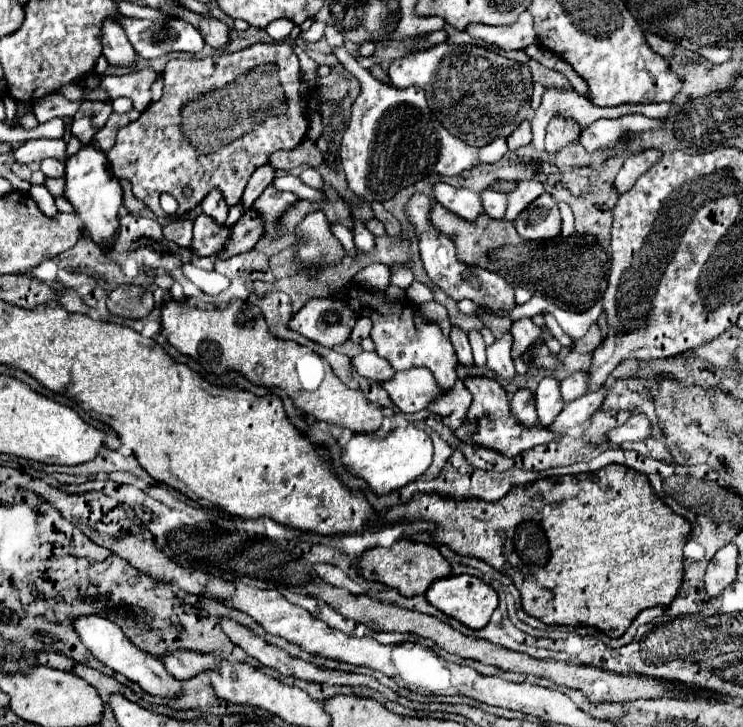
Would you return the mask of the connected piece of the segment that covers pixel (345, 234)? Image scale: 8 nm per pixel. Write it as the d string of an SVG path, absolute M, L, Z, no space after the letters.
M334 223L331 225L331 231L334 236L341 242L344 250L350 255L354 255L354 241L352 232L341 225L340 223Z

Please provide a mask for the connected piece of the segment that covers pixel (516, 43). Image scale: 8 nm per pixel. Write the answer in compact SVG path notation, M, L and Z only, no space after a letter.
M524 11L516 23L504 27L492 27L482 23L470 23L466 33L484 43L494 43L506 51L520 51L532 43L536 43L536 33L532 29L532 15Z

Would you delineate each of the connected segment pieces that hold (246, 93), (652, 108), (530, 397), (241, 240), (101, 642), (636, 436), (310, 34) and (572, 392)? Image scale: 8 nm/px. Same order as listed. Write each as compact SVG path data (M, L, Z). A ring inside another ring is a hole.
M256 43L256 45L250 45L250 47L242 49L242 51L236 51L236 53L224 51L224 53L206 57L206 59L202 59L202 61L198 61L198 59L172 59L172 61L168 61L166 69L164 69L164 93L162 93L162 99L156 101L156 103L150 103L150 105L142 111L140 119L136 119L134 123L122 127L122 131L118 131L116 145L114 145L106 155L108 155L110 163L112 163L112 169L114 169L116 177L120 177L120 179L122 179L122 177L124 177L124 179L130 179L130 183L132 183L132 193L134 193L138 199L142 199L158 217L164 217L164 211L160 209L160 203L158 203L160 193L170 193L170 195L178 201L178 211L176 211L176 215L184 215L186 211L190 211L192 207L196 207L196 205L204 199L204 195L206 195L210 189L214 189L214 187L218 187L218 189L224 193L226 203L232 207L232 205L236 205L236 203L240 201L242 191L244 191L244 187L246 187L246 183L248 183L248 179L250 179L250 175L254 173L256 167L266 165L268 159L270 159L270 155L272 155L274 151L278 151L278 149L294 149L294 147L304 139L304 135L306 135L306 131L308 131L308 101L306 101L306 97L300 95L300 85L302 85L302 79L300 79L298 59L296 59L296 55L294 55L290 43L274 43L274 45ZM186 185L192 187L190 199L184 199L184 197L182 197L182 189L184 189Z
M546 89L544 97L542 97L542 103L540 107L534 111L534 117L530 121L530 127L532 127L532 147L538 149L538 151L544 151L544 133L546 133L546 125L548 121L554 117L554 115L570 115L574 121L580 123L580 127L584 127L586 123L592 123L594 119L600 119L600 117L618 117L618 115L624 115L626 111L640 111L642 115L650 115L650 117L666 117L670 113L670 103L660 103L660 105L618 105L618 107L596 107L592 105L586 97L578 95L576 91L558 91L558 89Z
M520 387L512 401L510 401L510 407L516 415L516 419L524 425L534 425L538 423L538 415L536 415L536 403L534 403L534 393L526 387Z
M248 209L238 223L234 225L234 231L230 235L230 243L226 243L226 255L238 255L238 253L246 253L250 251L256 241L262 237L264 233L264 219L256 209Z
M82 615L82 617L76 617L72 621L72 627L74 627L76 635L80 637L80 641L92 651L92 655L96 659L100 659L106 667L122 673L130 681L138 683L146 693L166 695L166 697L174 697L174 695L180 693L178 679L174 679L168 671L164 671L162 661L158 661L156 657L152 657L152 655L140 651L138 647L134 647L134 643L130 643L130 639L122 633L122 629L116 623L112 623L104 617L98 617L98 615Z
M632 413L632 417L622 425L616 427L614 431L610 431L608 441L610 443L624 443L624 441L642 441L646 437L650 437L652 433L652 425L650 419L642 413Z
M316 21L316 23L312 23L312 27L306 33L302 33L302 37L304 37L304 41L318 41L324 35L324 29L326 29L326 25Z
M584 371L572 373L570 377L560 381L560 389L562 389L564 401L574 401L588 391L588 375Z

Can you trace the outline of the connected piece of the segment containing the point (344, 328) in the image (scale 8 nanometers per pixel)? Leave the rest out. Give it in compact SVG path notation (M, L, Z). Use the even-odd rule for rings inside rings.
M328 297L328 299L310 299L292 319L290 329L298 331L310 341L316 341L324 347L334 347L344 343L350 337L350 331L356 323L356 313L348 303Z

